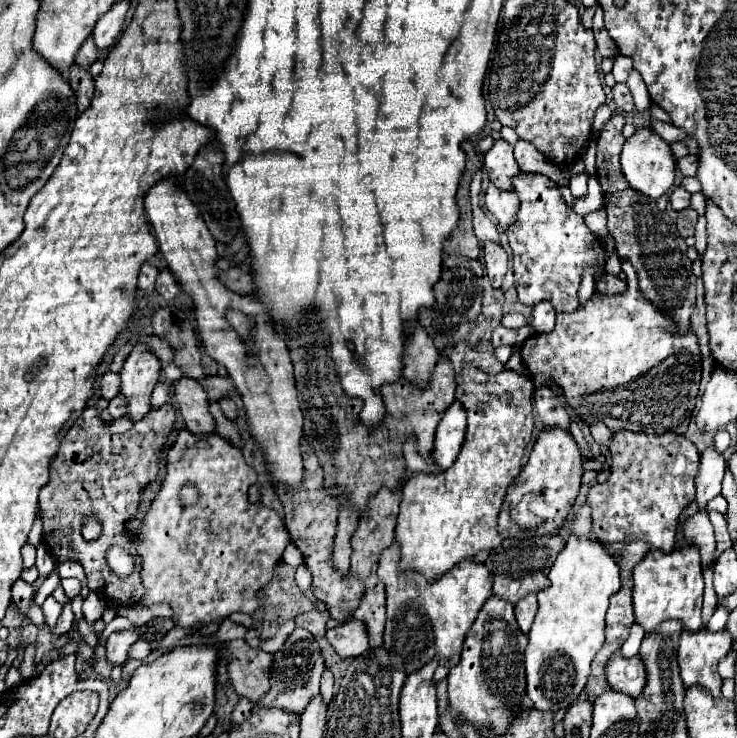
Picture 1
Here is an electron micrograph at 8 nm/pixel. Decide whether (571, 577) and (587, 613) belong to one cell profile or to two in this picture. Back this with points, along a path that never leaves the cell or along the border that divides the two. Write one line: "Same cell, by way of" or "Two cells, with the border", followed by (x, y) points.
Same cell, by way of (580, 596)

